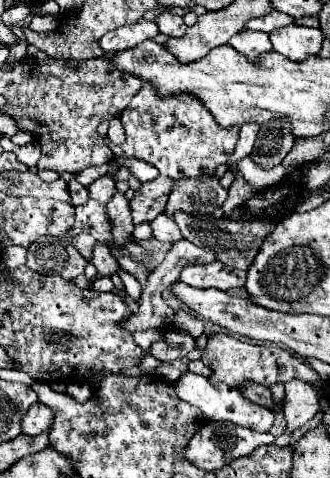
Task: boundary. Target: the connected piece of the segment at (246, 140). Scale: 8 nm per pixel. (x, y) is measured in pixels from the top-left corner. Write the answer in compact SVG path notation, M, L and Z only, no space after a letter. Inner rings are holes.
M245 122L241 126L241 134L239 134L239 142L235 146L235 154L233 158L227 162L227 164L235 164L239 162L243 156L249 156L253 146L255 146L255 140L257 140L257 134L259 134L259 126L255 122Z

